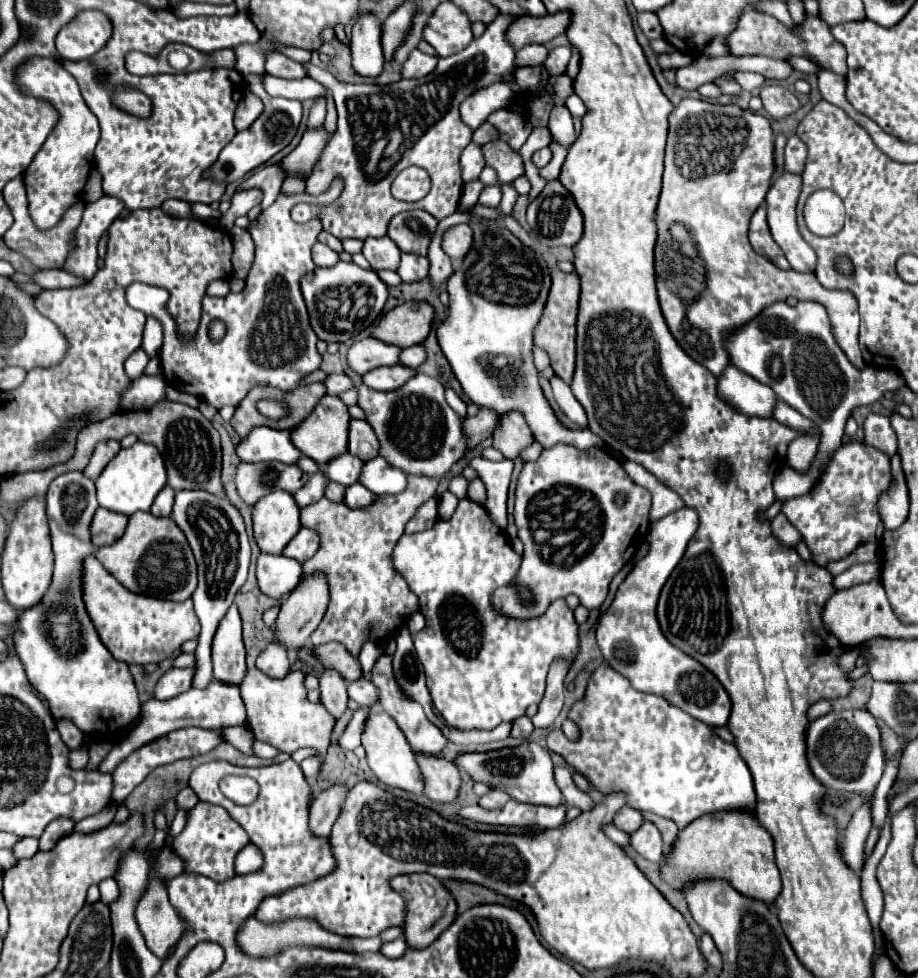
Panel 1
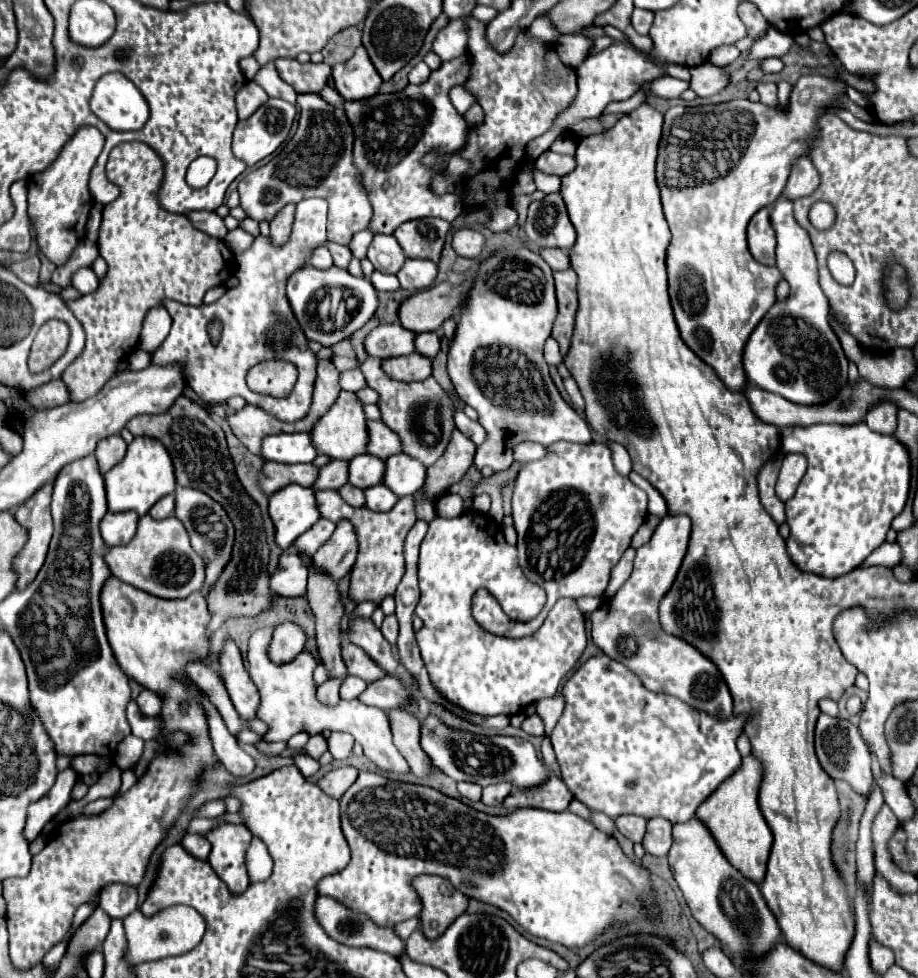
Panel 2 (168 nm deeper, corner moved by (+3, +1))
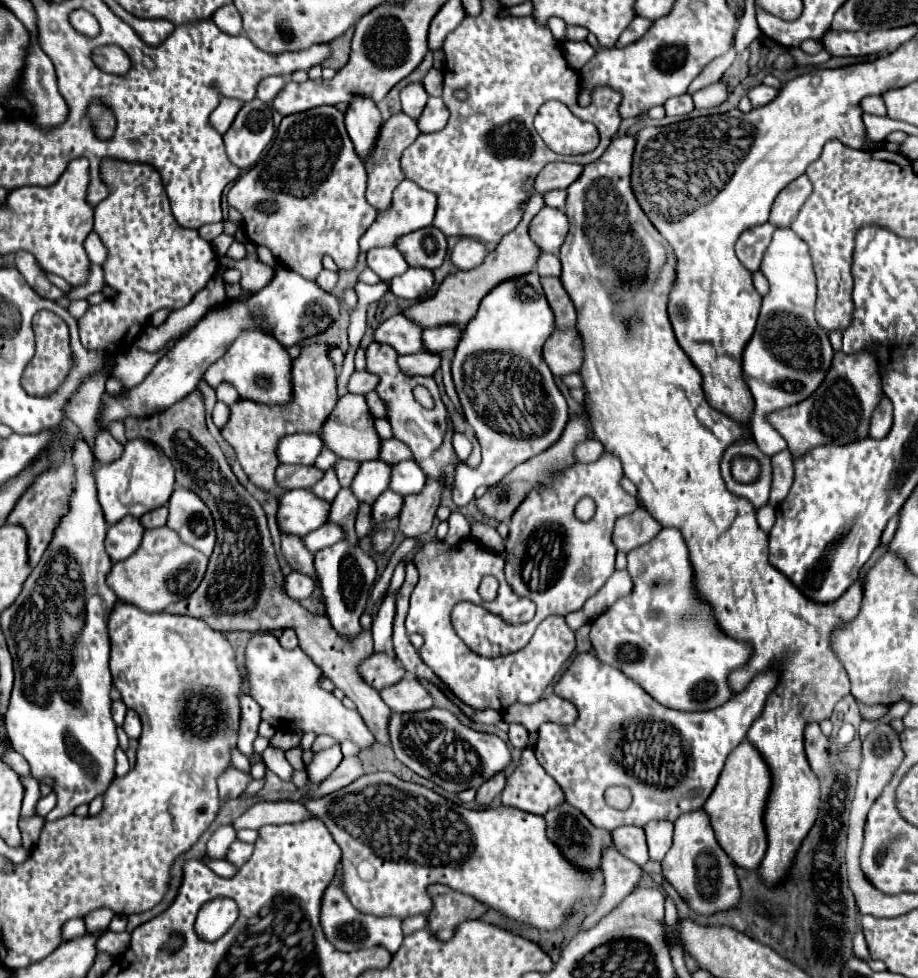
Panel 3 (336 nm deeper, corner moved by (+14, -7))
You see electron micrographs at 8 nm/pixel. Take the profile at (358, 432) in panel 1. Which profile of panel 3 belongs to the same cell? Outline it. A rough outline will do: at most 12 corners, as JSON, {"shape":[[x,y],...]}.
{"shape":[[381,440],[379,460],[397,464],[409,460],[409,448],[395,440]]}

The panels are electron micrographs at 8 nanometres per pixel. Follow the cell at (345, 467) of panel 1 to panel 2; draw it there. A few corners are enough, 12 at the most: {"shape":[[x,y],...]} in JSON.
{"shape":[[362,454],[350,460],[350,484],[384,482],[384,460]]}

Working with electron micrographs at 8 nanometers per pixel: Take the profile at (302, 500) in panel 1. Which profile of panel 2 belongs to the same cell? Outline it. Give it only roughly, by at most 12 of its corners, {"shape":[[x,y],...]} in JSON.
{"shape":[[348,460],[320,468],[314,490],[340,488],[348,482]]}

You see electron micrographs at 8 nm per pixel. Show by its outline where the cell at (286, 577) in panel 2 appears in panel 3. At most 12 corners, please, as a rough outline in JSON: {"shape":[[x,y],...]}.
{"shape":[[305,574],[285,576],[285,594],[293,600],[309,598],[317,584]]}

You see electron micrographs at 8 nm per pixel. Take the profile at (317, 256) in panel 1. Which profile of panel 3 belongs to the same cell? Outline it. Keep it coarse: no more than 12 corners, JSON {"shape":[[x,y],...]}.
{"shape":[[343,112],[281,120],[227,194],[245,236],[315,280],[377,210]]}

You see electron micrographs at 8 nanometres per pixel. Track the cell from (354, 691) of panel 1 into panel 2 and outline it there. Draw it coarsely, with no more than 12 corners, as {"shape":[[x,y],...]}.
{"shape":[[412,676],[368,684],[358,698],[368,706],[392,710],[420,694]]}

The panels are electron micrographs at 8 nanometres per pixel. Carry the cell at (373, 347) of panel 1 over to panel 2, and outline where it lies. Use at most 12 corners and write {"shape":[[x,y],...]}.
{"shape":[[400,322],[380,324],[366,338],[378,358],[412,354],[416,334]]}

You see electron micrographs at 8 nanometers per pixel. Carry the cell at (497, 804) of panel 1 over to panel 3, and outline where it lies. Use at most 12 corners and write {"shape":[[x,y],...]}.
{"shape":[[505,776],[487,780],[477,790],[477,804],[489,806],[505,788]]}

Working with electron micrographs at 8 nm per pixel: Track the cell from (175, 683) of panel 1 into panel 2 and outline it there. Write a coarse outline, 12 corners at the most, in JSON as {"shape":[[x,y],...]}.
{"shape":[[150,690],[136,698],[140,712],[150,718],[162,708],[160,698]]}

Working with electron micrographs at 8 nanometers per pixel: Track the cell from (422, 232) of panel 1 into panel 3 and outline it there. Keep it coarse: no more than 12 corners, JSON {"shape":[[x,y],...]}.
{"shape":[[427,226],[399,236],[395,248],[409,266],[435,270],[447,238]]}

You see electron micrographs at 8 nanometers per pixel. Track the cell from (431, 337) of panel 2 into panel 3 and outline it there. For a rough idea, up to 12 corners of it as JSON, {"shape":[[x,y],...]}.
{"shape":[[455,326],[423,330],[423,350],[453,350],[461,330]]}

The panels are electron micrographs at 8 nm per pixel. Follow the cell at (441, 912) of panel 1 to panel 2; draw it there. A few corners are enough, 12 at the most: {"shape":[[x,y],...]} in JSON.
{"shape":[[416,876],[422,932],[438,938],[470,898],[442,876]]}

